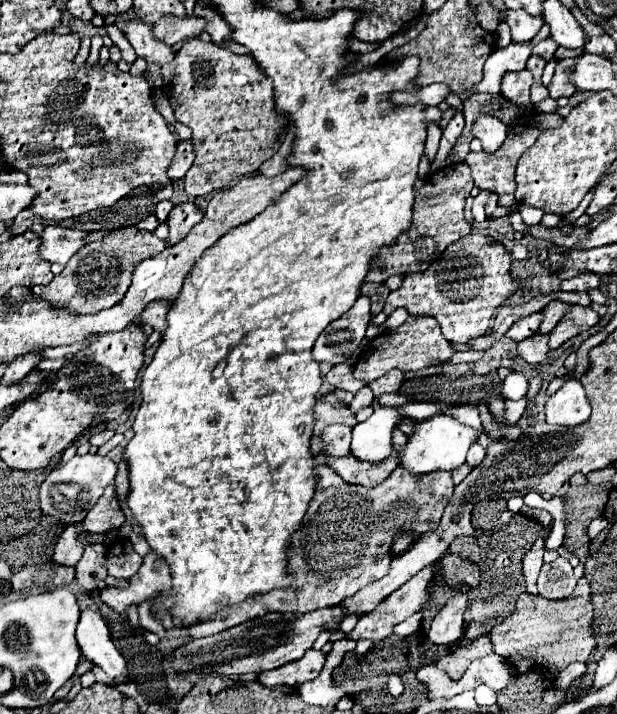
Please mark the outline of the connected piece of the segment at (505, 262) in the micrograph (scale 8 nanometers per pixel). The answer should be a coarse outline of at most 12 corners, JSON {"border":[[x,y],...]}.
{"border":[[471,232],[407,274],[383,312],[479,338],[515,292],[509,252]]}

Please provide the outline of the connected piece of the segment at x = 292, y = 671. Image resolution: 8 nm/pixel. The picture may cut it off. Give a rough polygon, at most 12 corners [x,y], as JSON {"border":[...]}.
{"border":[[309,650],[293,664],[261,672],[265,686],[299,686],[325,666],[321,650]]}

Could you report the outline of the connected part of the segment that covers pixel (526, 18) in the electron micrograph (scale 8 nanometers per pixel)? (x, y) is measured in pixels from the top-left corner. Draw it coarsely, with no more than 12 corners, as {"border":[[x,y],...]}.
{"border":[[505,12],[513,42],[531,42],[543,18],[529,12]]}

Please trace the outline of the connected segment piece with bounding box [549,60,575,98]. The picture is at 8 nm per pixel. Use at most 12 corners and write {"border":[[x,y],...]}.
{"border":[[567,60],[555,68],[555,76],[549,84],[551,98],[571,96],[573,84],[565,78],[565,70],[573,62]]}

